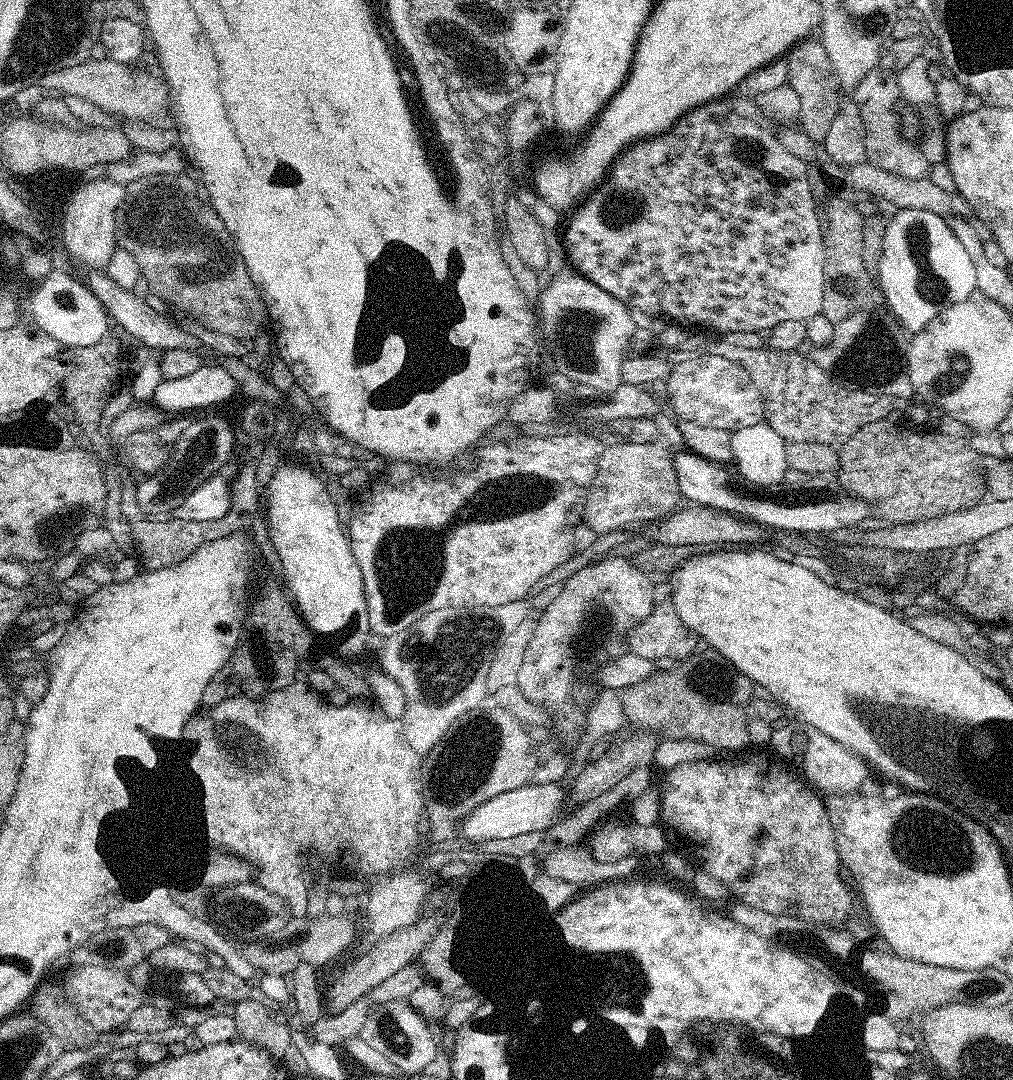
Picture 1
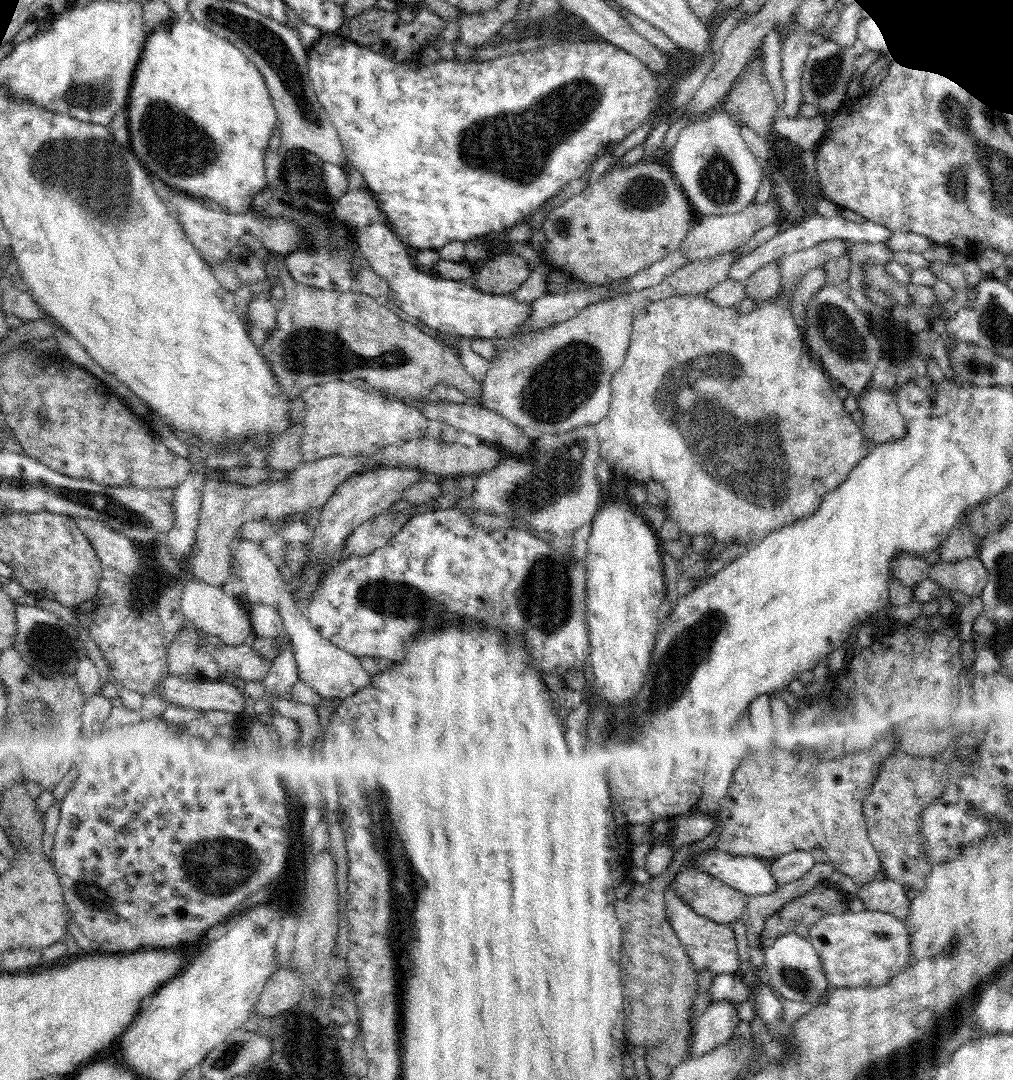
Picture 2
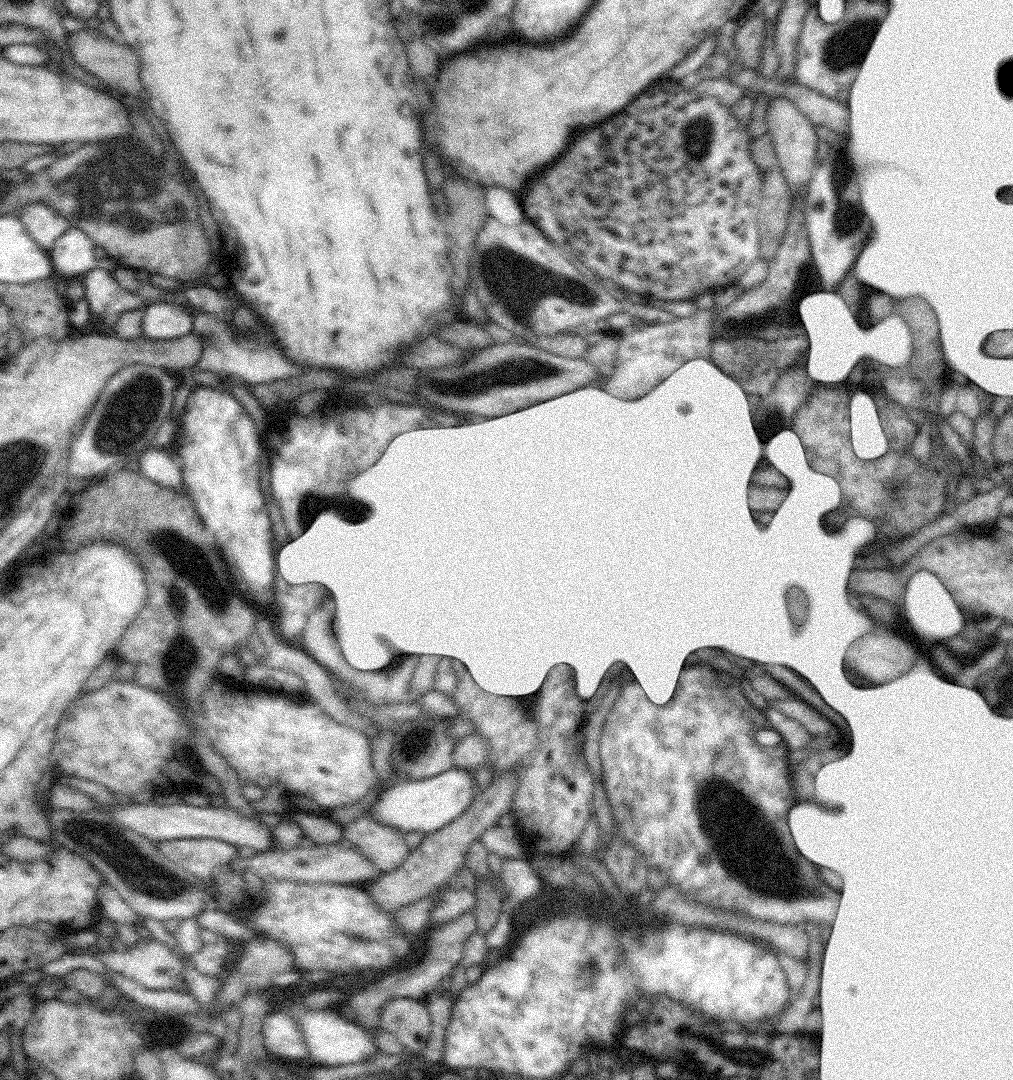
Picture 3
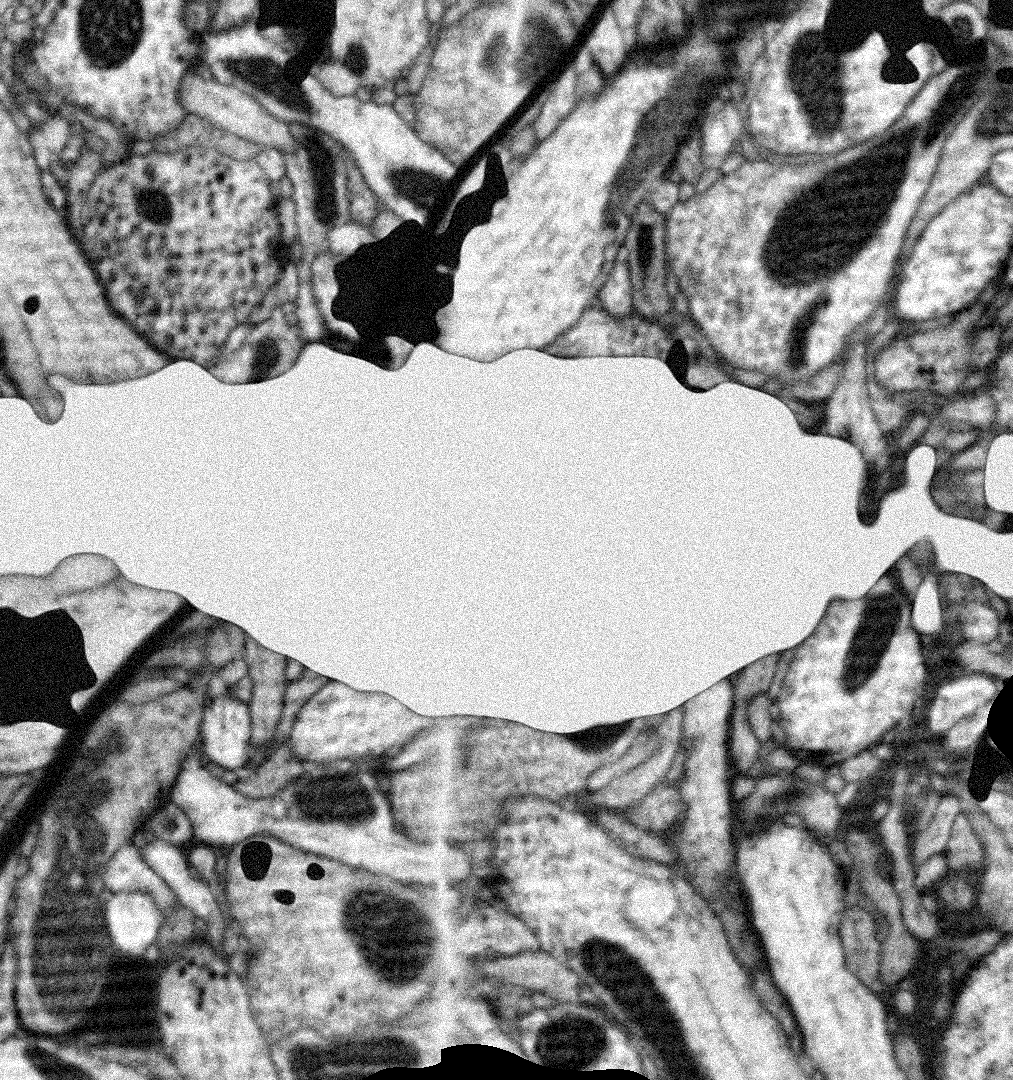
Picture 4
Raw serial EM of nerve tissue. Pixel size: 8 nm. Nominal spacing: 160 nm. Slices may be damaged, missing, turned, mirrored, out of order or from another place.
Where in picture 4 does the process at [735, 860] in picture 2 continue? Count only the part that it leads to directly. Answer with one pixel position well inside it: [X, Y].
[227, 726]

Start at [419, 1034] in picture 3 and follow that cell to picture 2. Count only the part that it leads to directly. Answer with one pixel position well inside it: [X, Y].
[718, 174]

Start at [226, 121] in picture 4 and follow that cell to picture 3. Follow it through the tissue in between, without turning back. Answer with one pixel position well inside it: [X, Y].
[795, 142]

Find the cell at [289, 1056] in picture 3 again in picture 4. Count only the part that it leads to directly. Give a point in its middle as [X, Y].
[977, 725]

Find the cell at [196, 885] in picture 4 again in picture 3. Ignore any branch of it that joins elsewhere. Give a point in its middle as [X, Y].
[73, 255]

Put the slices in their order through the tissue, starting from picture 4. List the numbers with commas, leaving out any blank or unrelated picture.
4, 3, 1, 2

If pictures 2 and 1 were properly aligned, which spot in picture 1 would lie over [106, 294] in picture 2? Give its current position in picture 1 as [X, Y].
[892, 679]

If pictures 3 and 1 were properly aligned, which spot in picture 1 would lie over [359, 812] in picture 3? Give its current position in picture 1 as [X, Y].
[407, 828]

